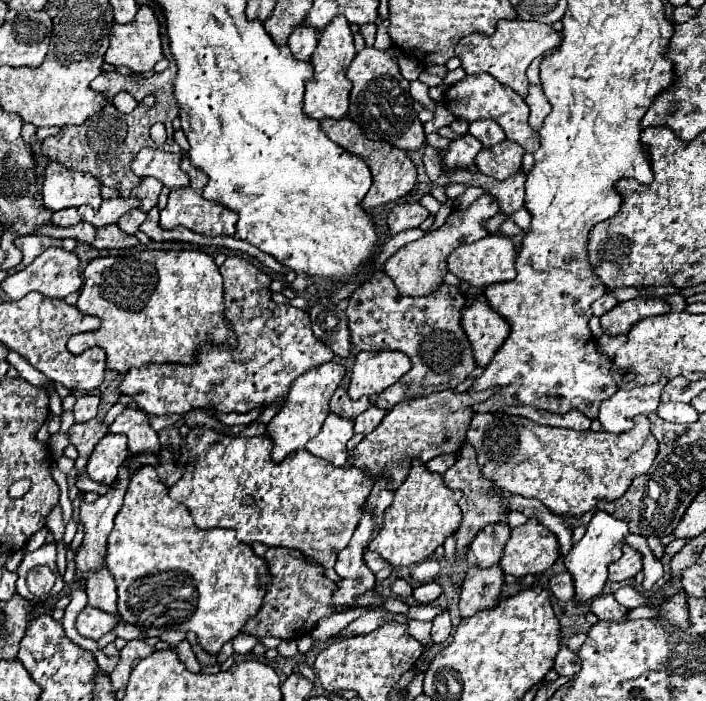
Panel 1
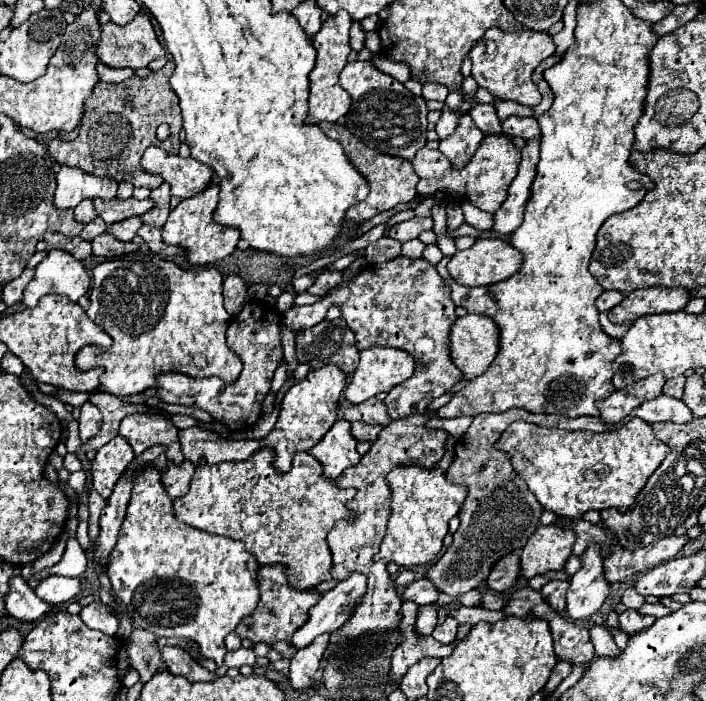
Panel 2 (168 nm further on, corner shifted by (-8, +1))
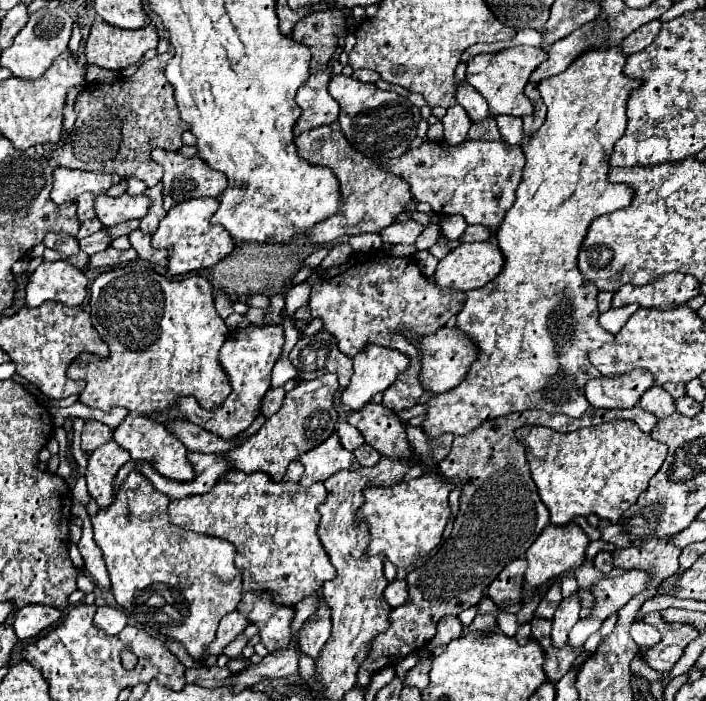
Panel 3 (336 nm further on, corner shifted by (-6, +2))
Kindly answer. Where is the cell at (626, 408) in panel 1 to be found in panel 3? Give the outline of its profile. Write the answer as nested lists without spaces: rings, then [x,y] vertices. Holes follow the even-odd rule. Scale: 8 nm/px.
[[[632,370],[620,378],[600,378],[586,384],[586,398],[594,408],[634,408],[640,396],[654,386],[654,376],[646,370]]]

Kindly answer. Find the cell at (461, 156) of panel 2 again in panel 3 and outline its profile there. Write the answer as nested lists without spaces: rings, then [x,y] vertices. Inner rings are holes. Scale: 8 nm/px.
[[[460,104],[448,108],[446,116],[442,118],[442,124],[444,124],[444,142],[446,144],[458,146],[468,140],[468,130],[472,126],[472,120],[468,118],[466,110]]]

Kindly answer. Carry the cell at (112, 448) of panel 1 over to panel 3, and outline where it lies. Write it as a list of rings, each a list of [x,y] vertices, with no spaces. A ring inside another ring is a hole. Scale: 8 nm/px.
[[[114,440],[102,444],[90,454],[88,470],[86,470],[88,494],[98,502],[102,510],[112,504],[114,476],[128,460],[130,460],[130,454],[124,448],[120,448]]]

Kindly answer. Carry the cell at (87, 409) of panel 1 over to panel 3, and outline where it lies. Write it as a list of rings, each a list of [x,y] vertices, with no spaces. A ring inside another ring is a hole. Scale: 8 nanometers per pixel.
[[[86,420],[84,428],[82,428],[82,448],[86,452],[96,450],[98,446],[102,446],[104,442],[108,442],[112,438],[112,430],[98,422],[98,420]]]

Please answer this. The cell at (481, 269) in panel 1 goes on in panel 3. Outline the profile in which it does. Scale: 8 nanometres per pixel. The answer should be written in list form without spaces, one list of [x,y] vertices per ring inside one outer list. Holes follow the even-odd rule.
[[[462,242],[438,262],[436,282],[444,288],[472,290],[492,282],[504,268],[504,254],[494,242]]]

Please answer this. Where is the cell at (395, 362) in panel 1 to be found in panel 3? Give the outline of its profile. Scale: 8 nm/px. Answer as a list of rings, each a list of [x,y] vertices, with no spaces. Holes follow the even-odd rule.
[[[368,344],[354,356],[354,374],[342,392],[342,404],[350,410],[360,410],[378,392],[392,386],[410,366],[410,358],[400,350]]]

